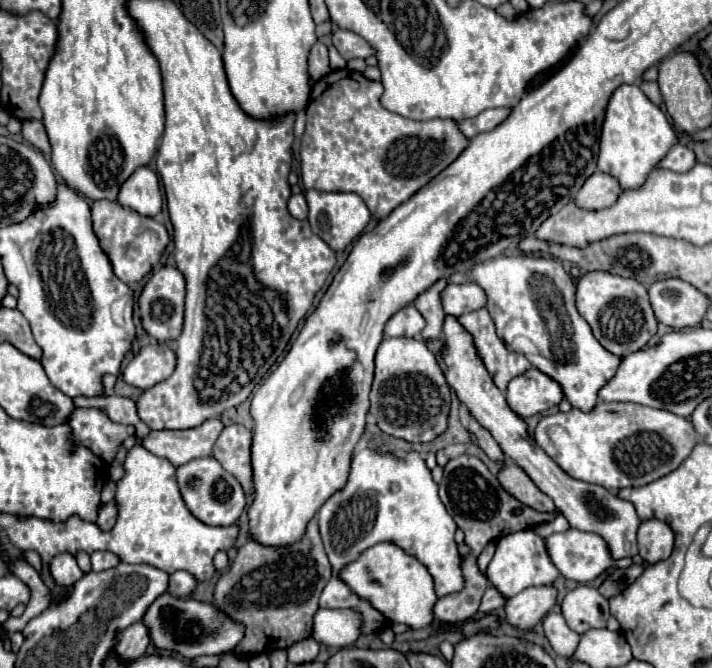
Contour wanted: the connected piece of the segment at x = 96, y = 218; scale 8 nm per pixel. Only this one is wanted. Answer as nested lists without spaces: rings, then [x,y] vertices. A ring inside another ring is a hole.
[[[107,199],[95,201],[91,205],[91,219],[93,219],[93,233],[99,237],[99,243],[103,245],[103,251],[111,261],[113,273],[127,285],[141,281],[159,261],[161,253],[169,243],[167,229],[159,221],[151,217],[141,217],[137,211],[127,209],[117,201]]]

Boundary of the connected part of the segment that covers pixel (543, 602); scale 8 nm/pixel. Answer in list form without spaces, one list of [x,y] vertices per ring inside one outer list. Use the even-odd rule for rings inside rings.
[[[529,587],[505,603],[505,621],[517,629],[531,631],[555,605],[555,587]]]

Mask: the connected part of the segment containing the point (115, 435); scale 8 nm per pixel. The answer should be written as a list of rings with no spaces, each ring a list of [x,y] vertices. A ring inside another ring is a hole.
[[[75,409],[71,415],[71,443],[83,445],[105,461],[115,457],[117,447],[135,433],[135,427],[113,423],[99,409]]]

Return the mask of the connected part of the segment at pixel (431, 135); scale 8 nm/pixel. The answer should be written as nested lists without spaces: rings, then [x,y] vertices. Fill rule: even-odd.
[[[339,69],[313,85],[309,107],[307,107],[307,127],[301,137],[301,181],[305,189],[319,191],[353,191],[369,207],[375,219],[387,217],[397,205],[407,201],[433,177],[437,177],[451,161],[455,161],[469,139],[459,133],[459,125],[453,119],[431,119],[413,121],[399,113],[387,111],[381,105],[383,85],[379,81],[369,81],[361,73],[351,69]]]

